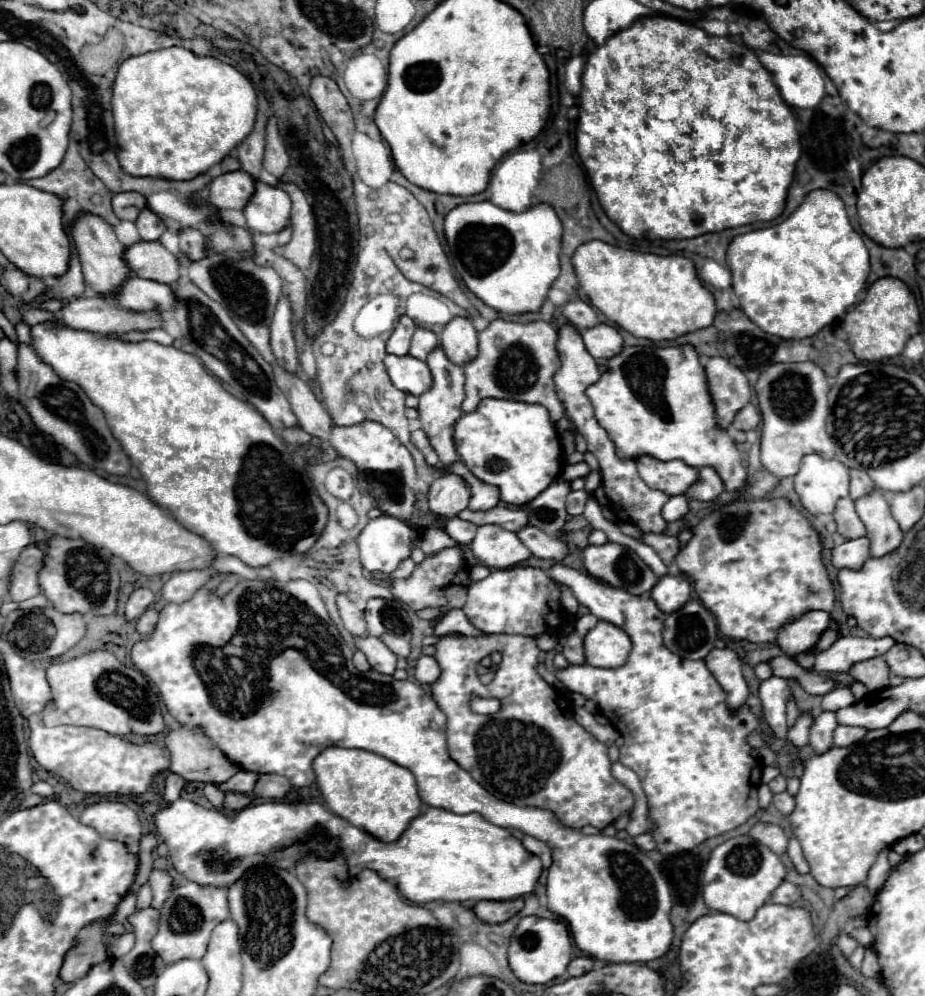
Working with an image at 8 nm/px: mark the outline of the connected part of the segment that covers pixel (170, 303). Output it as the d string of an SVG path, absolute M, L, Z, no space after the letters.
M133 276L125 282L121 294L117 294L117 302L133 312L165 312L173 310L179 300L171 286Z

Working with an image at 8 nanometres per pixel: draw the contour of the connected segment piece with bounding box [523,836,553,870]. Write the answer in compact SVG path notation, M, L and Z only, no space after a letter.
M525 836L525 838L523 838L523 846L525 846L531 854L535 854L535 856L539 856L539 858L543 860L545 870L553 864L553 850L551 850L551 846L549 846L547 842L537 840L537 838L533 838L533 836Z

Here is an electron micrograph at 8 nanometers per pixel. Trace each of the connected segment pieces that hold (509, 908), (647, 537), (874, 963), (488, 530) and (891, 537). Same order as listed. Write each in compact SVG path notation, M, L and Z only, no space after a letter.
M517 898L513 902L477 902L473 912L485 924L501 924L513 918L523 908L523 900Z
M643 534L641 542L649 544L665 564L671 564L675 560L675 556L683 550L679 538L673 536L665 536L665 534Z
M871 946L865 948L865 958L863 958L863 964L861 964L859 972L861 972L865 978L881 978L879 958L877 958L877 954L873 952Z
M497 524L479 526L477 536L469 548L475 558L491 570L515 568L531 556L515 532L503 530Z
M881 490L867 494L855 502L857 514L867 528L867 538L871 542L871 558L881 558L897 550L903 542L903 532L895 518L889 514L889 502Z

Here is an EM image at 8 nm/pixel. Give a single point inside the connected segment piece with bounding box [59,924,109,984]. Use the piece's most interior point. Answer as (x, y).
(90, 951)

